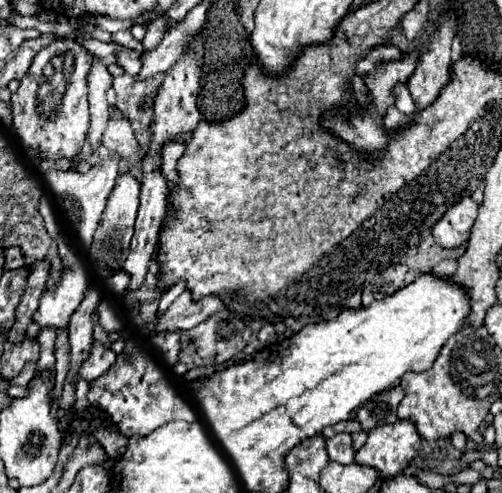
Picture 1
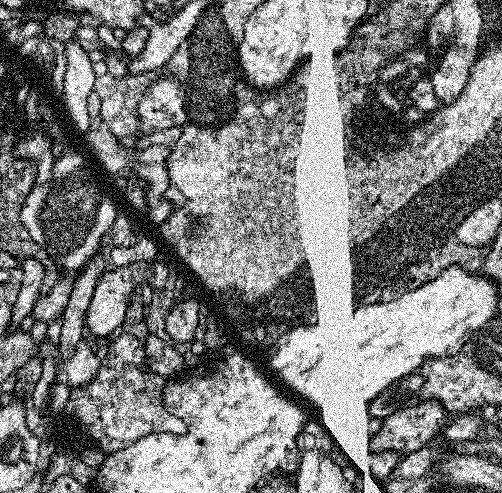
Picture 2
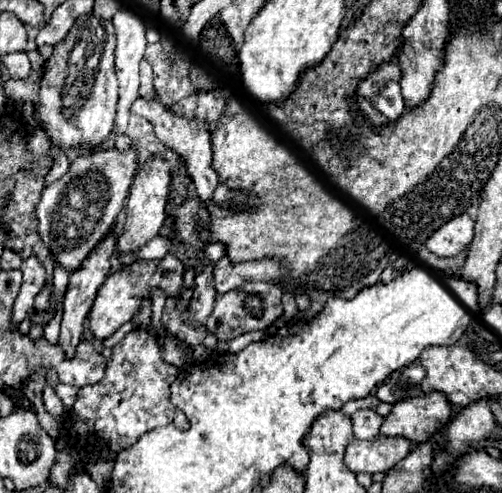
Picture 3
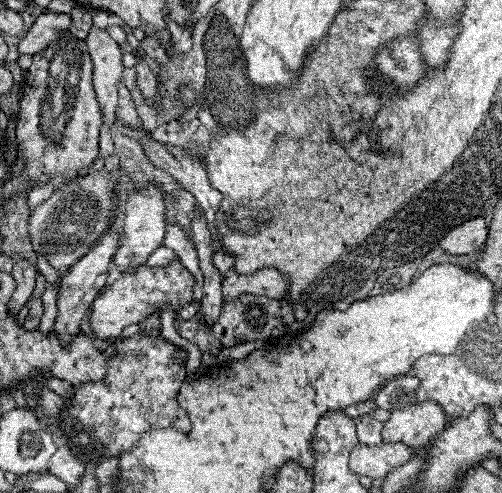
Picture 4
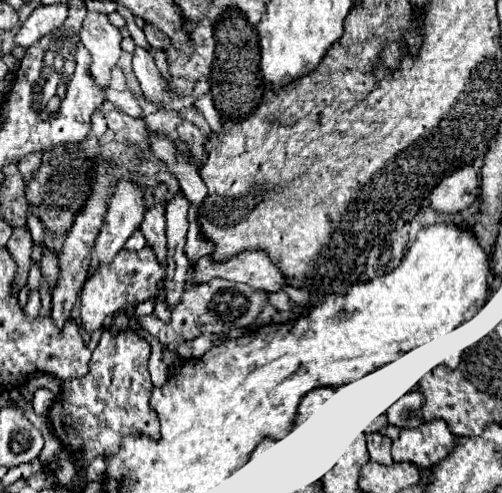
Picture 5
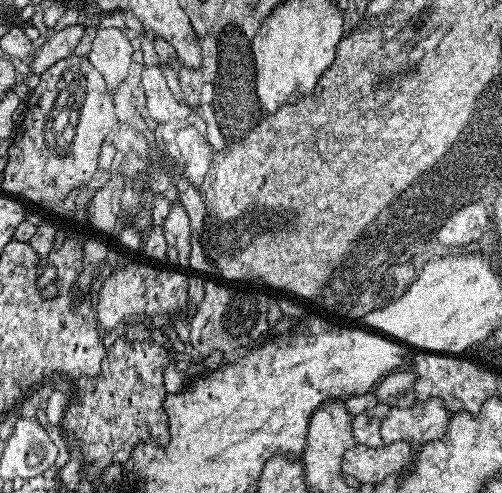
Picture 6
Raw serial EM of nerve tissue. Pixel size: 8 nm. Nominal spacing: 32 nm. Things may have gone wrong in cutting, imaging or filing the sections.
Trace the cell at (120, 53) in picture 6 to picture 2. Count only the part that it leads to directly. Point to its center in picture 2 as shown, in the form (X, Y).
(80, 76)

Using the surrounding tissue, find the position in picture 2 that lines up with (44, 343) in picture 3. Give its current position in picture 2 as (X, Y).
(47, 335)

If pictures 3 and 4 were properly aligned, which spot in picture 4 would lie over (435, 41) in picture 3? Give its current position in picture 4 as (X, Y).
(457, 8)

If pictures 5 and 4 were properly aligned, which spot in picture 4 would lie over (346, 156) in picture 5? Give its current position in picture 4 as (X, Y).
(365, 192)

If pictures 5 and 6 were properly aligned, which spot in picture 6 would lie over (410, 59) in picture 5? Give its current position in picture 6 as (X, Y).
(411, 85)

